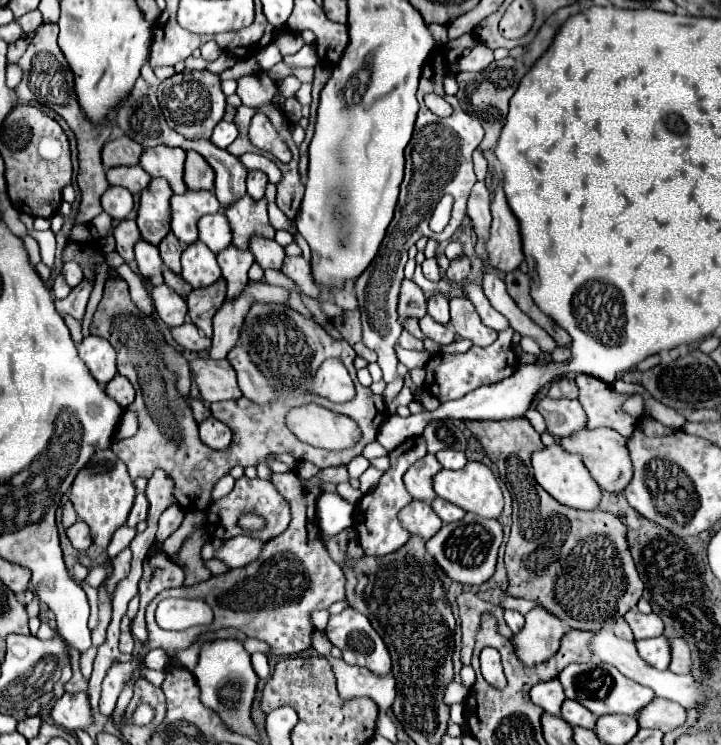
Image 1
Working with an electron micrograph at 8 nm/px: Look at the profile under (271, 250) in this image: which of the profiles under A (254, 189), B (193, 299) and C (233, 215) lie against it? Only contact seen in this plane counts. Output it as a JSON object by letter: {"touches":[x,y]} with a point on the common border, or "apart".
{"A":"apart","B":"apart","C":{"touches":[257,234]}}

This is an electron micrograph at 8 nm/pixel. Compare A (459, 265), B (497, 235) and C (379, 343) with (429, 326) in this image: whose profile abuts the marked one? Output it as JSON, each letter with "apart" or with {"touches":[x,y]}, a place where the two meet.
{"A":"apart","B":"apart","C":"apart"}

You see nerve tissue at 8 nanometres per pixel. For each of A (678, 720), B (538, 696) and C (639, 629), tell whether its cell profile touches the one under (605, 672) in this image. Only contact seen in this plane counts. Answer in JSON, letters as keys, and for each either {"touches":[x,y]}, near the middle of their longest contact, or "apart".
{"A":{"touches":[644,706]},"B":{"touches":[562,687]},"C":"apart"}

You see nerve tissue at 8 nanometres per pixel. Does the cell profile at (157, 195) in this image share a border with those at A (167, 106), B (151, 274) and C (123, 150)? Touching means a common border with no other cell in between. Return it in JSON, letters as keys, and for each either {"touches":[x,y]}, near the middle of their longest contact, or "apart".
{"A":"apart","B":{"touches":[148,242]},"C":"apart"}

